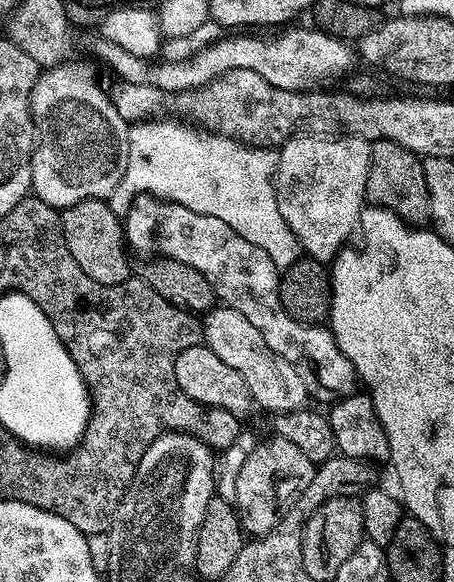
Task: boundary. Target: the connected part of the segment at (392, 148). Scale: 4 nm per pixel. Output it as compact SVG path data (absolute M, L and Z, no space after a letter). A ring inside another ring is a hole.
M372 141L370 147L366 200L393 211L393 215L412 227L426 226L431 220L431 200L425 183L425 165L419 154L392 141Z

